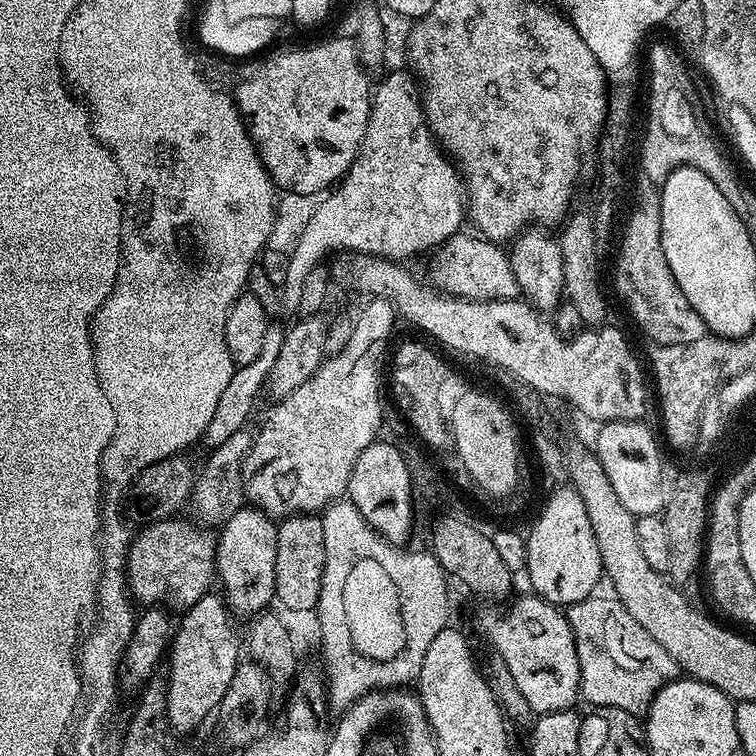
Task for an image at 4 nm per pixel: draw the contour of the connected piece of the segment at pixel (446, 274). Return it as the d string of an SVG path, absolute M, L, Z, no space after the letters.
M459 232L435 249L432 260L433 285L441 284L443 295L470 300L514 300L521 295L512 261L497 243L481 236Z

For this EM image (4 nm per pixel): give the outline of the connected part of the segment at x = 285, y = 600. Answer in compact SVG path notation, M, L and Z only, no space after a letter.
M297 513L285 517L276 531L275 590L277 601L288 610L315 610L325 570L325 542L320 516Z

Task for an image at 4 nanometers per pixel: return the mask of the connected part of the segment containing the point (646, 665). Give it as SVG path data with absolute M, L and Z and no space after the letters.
M593 594L586 597L582 602L574 602L567 605L566 615L570 622L570 630L574 634L574 646L578 650L578 666L580 667L580 696L582 700L588 703L592 708L617 708L618 710L626 710L630 714L643 717L647 713L648 707L652 704L652 700L656 697L656 692L664 684L668 684L671 680L677 679L678 669L674 658L670 658L670 654L666 654L666 650L662 650L662 646L658 646L658 642L654 642L654 638L650 638L650 634L646 634L646 630L642 630L642 626L638 626L638 622L634 622L634 618L630 618L630 614L626 610L626 606L622 606L619 600L611 595L600 596L601 594Z

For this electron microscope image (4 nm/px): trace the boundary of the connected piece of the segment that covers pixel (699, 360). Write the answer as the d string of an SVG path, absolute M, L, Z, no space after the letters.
M707 334L696 342L687 342L686 345L657 344L652 348L652 372L656 375L656 392L660 395L660 412L664 415L664 432L668 435L667 443L672 448L677 444L688 444L688 440L692 440L692 436L696 436L696 412L700 412L700 404L704 404L704 396L708 396L708 388L712 388L712 384L716 384L716 380L720 380L720 376L728 376L728 372L732 372L732 346L733 340L726 340L723 336Z

